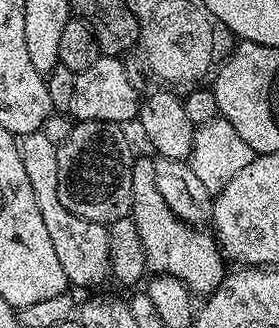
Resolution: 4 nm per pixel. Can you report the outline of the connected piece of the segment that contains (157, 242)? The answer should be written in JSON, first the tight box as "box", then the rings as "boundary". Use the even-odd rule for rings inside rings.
{"box":[130,158,226,297],"boundary":[[[137,158],[133,162],[130,177],[132,194],[130,218],[136,223],[148,267],[161,275],[178,277],[178,281],[186,284],[189,291],[197,296],[207,297],[218,289],[218,285],[225,277],[226,256],[211,230],[184,223],[166,205],[166,201],[162,201],[162,193],[158,193],[158,185],[154,181],[155,176],[154,162],[151,158]]]}

